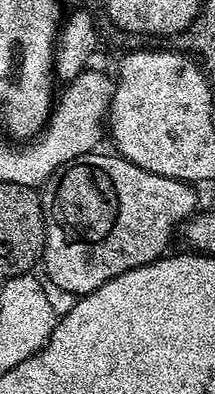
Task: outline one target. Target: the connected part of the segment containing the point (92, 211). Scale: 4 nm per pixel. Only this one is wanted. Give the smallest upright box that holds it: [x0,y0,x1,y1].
[40,152,198,296]

